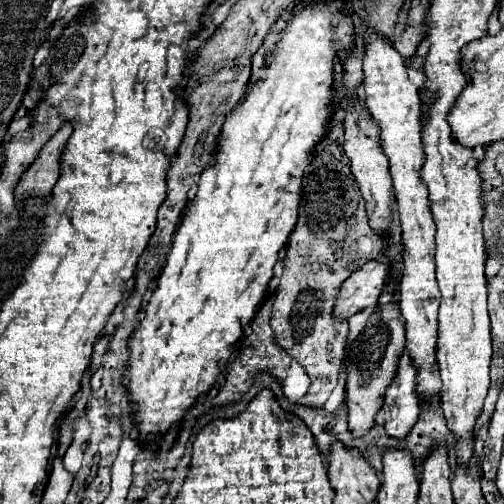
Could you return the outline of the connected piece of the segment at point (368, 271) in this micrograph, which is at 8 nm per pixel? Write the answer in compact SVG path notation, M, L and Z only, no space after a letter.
M372 260L360 270L356 270L340 288L340 294L336 298L336 306L332 306L332 312L340 320L348 320L352 314L374 306L382 294L382 288L388 278L390 264Z

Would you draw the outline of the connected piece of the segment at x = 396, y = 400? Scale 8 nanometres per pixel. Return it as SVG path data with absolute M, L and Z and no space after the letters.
M408 352L402 354L396 378L392 386L386 390L384 400L384 430L390 438L406 438L408 430L412 430L412 422L416 422L420 414L420 398L414 392L416 388L416 368Z

